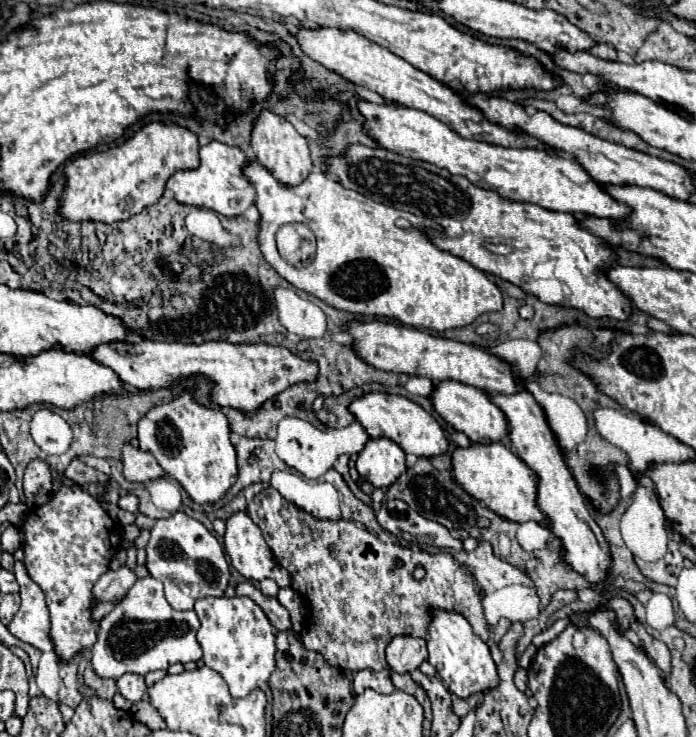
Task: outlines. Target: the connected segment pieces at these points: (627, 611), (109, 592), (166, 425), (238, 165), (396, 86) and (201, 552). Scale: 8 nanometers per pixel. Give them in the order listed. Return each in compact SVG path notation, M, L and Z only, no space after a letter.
M614 598L610 600L610 608L616 612L616 618L618 618L618 624L622 630L628 630L630 628L630 622L634 620L634 606L626 600L626 598Z
M126 566L108 570L98 578L98 582L92 588L94 602L120 602L120 598L124 598L124 594L132 588L136 580L136 574Z
M192 390L172 396L170 402L154 404L138 422L140 448L150 450L164 472L176 478L198 504L220 500L236 480L236 450L228 436L228 418L218 408L202 406Z
M212 140L210 144L202 146L202 150L200 150L200 166L194 170L176 172L166 182L166 188L170 192L174 192L174 198L178 204L210 208L228 218L240 216L246 212L246 208L250 204L254 204L254 198L256 198L254 188L248 188L250 184L242 176L244 162L246 162L246 154L240 148Z
M304 26L298 28L298 32L292 34L302 52L306 56L310 56L312 60L320 62L324 68L340 74L342 78L370 88L374 92L378 92L382 98L400 102L408 108L414 110L422 110L434 118L438 118L440 122L448 124L452 130L456 130L460 136L464 138L474 138L474 140L482 140L482 142L490 142L490 144L500 144L500 146L516 146L516 148L544 148L538 140L526 136L526 134L518 134L518 132L508 132L502 126L490 124L480 110L468 106L464 102L462 96L458 96L452 88L444 86L442 82L434 80L432 76L416 70L414 66L410 66L408 62L404 62L402 58L398 58L396 54L388 52L386 48L370 42L368 38L356 34L354 30L340 30L340 28L318 28L318 30L308 30Z
M176 512L168 518L156 520L150 534L152 536L146 546L146 568L150 576L162 580L166 600L172 608L192 610L196 600L224 594L230 580L230 566L220 542L202 522L184 512Z

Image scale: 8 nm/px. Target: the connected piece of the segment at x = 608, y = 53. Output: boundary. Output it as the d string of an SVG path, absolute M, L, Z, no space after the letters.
M598 42L598 44L594 44L594 46L590 48L590 52L592 52L592 54L596 54L598 58L616 60L616 50L614 50L610 44L606 44L606 42Z

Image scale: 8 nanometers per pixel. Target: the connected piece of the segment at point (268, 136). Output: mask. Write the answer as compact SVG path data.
M266 108L260 110L258 118L254 120L252 134L250 134L250 148L252 148L252 154L258 158L258 162L268 166L272 170L272 174L284 186L300 184L312 170L312 160L310 160L310 152L308 152L308 140L304 136L300 136L286 118L274 114L274 112L266 110Z

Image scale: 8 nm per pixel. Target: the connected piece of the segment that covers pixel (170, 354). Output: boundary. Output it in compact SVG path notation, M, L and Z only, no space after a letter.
M116 340L96 346L90 354L102 366L112 368L118 378L136 388L166 388L172 382L186 376L208 376L216 386L212 400L220 406L232 406L246 414L256 412L262 402L274 398L282 390L298 382L310 382L318 374L314 362L306 362L292 354L284 346L270 344L230 344L230 342L204 342L204 344L182 344L182 342L154 342L154 340Z

